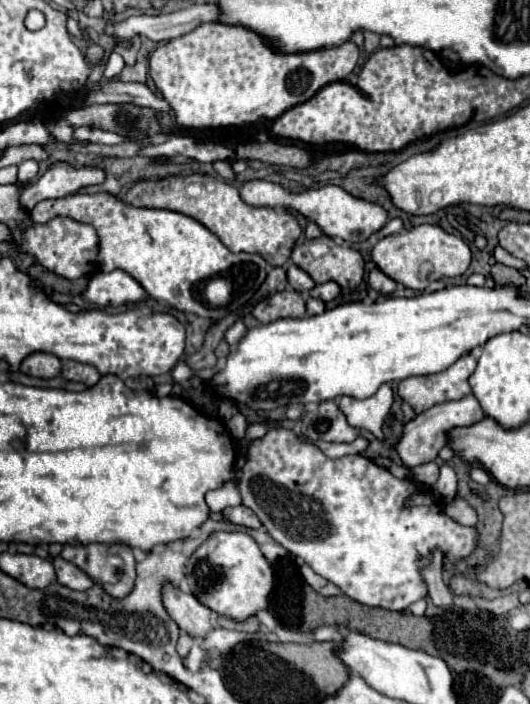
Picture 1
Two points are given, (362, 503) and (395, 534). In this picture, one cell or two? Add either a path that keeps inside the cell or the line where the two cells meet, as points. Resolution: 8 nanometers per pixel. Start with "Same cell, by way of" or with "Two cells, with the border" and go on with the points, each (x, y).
Same cell, by way of (384, 528), (397, 530)

